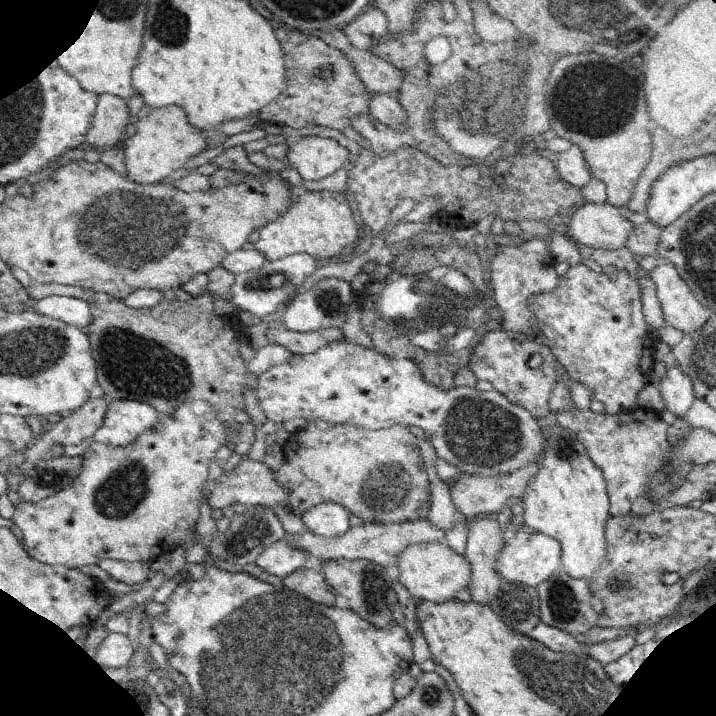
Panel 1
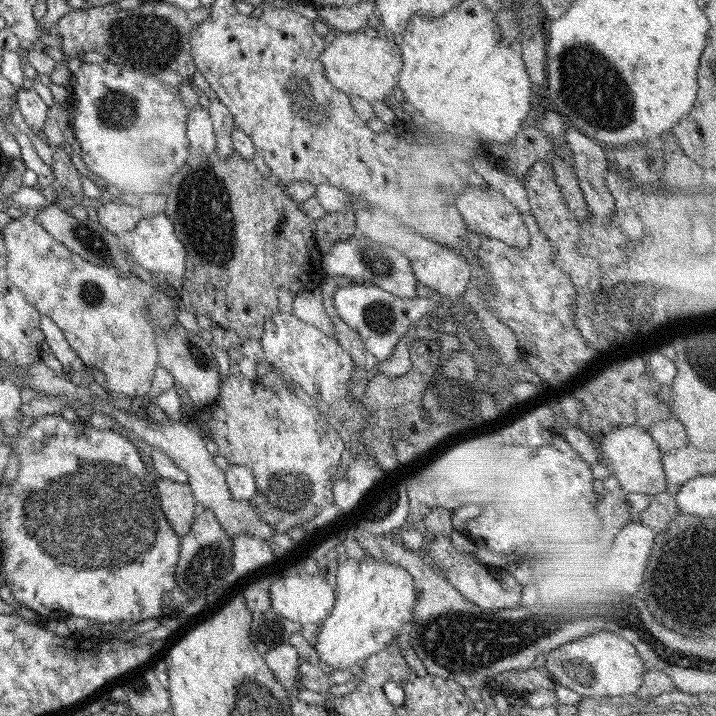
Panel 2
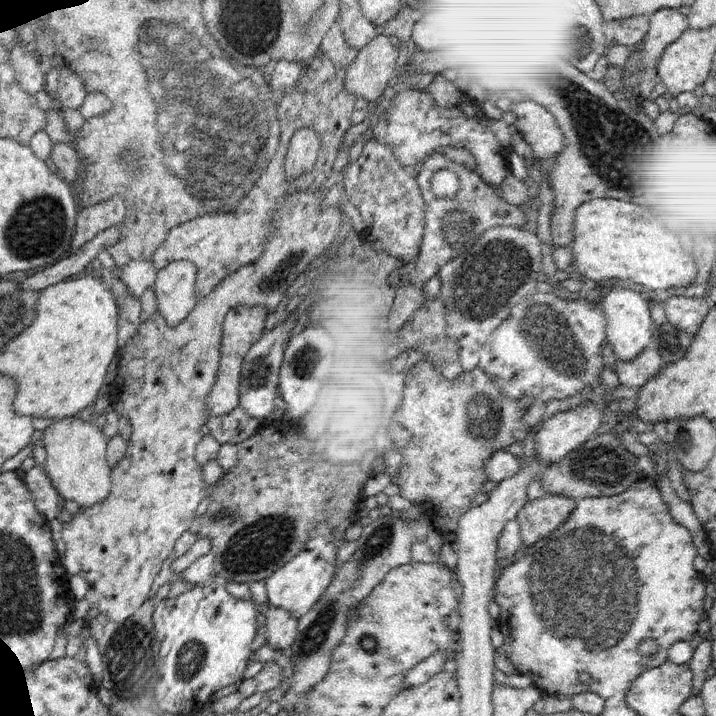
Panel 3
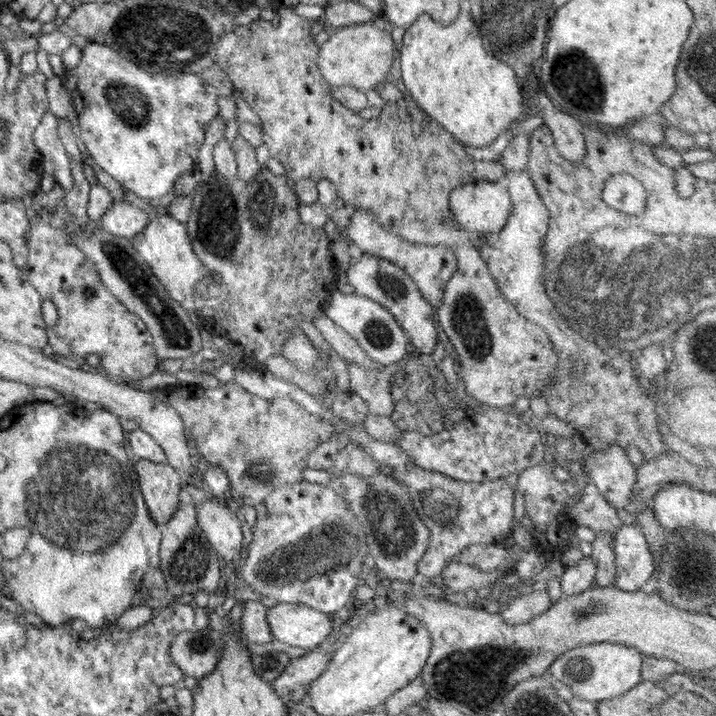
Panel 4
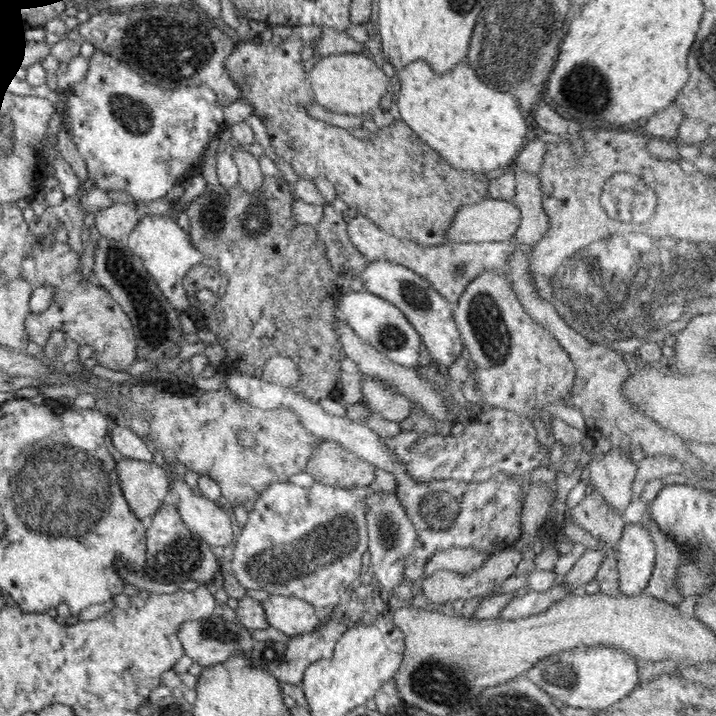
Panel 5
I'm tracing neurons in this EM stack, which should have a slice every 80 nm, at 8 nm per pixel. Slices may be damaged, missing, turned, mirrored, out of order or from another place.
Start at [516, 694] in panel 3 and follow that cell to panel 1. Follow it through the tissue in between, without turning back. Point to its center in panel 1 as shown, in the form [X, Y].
[116, 650]

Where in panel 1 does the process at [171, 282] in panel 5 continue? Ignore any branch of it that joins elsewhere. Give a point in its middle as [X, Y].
[126, 421]

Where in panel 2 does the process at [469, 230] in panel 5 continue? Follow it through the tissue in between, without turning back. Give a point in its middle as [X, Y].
[488, 213]

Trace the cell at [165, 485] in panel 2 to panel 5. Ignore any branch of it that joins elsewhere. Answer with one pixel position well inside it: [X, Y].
[144, 483]

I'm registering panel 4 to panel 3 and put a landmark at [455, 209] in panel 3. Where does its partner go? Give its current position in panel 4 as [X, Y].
[460, 509]

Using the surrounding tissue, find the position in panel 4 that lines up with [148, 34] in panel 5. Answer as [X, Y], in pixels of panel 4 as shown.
[141, 24]

